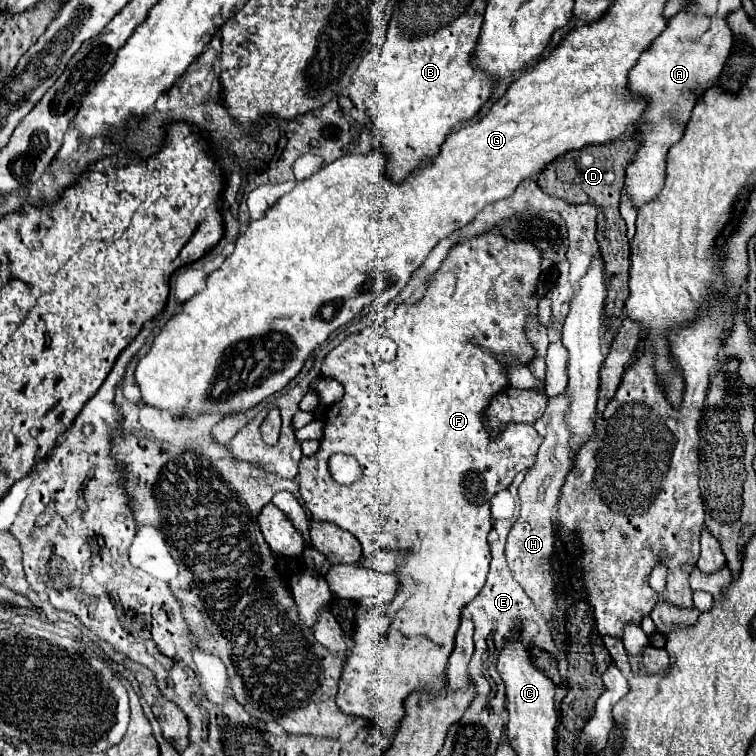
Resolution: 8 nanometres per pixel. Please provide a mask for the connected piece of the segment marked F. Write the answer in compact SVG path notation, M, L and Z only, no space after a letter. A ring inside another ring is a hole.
M484 232L478 234L476 238L470 238L468 242L460 242L456 244L448 256L442 260L440 268L430 276L428 288L422 296L422 300L414 306L406 306L400 304L394 312L392 318L384 320L380 324L380 331L371 332L371 326L361 330L359 333L348 336L340 346L336 346L322 364L322 376L332 378L336 382L340 382L344 386L344 396L340 402L332 404L328 414L326 414L326 426L324 426L324 436L320 440L320 448L314 456L302 456L300 460L300 496L306 504L306 508L312 514L312 520L318 522L334 522L336 526L348 530L352 536L358 538L358 542L362 544L362 556L374 556L376 552L382 550L398 550L398 552L406 552L402 560L398 560L398 566L394 570L394 576L398 578L398 590L392 602L388 604L372 604L364 610L364 614L360 614L355 620L355 631L353 634L354 648L350 652L350 656L344 662L344 670L342 670L342 678L340 678L340 690L338 690L338 698L336 704L342 712L346 714L354 714L354 716L362 716L366 720L372 720L376 724L382 726L384 736L392 736L392 730L398 726L398 722L404 716L404 700L410 692L420 690L420 686L428 688L430 692L436 692L444 686L444 670L448 664L448 656L454 650L454 636L460 624L460 612L462 608L476 598L476 594L480 592L480 586L484 586L484 578L488 574L488 564L490 564L490 546L488 546L488 532L492 528L490 522L490 500L496 492L508 488L512 484L512 478L534 466L536 462L536 454L538 448L542 444L542 436L534 430L534 426L530 424L506 424L502 428L502 432L498 436L490 436L486 422L484 422L484 412L490 404L490 398L494 398L500 390L504 390L508 386L508 378L504 374L504 366L500 364L500 360L496 358L496 354L508 354L512 358L518 360L518 364L530 364L536 358L536 352L524 332L526 322L530 318L538 320L536 310L538 310L538 296L536 296L536 284L540 278L540 264L542 264L542 252L524 240L508 240L504 238L500 232ZM378 336L388 336L396 342L398 352L396 358L392 362L382 362L378 360L378 356L374 352L370 352L370 344L378 338ZM332 454L350 454L358 460L362 476L356 480L356 484L338 484L330 472L328 472L328 460Z

